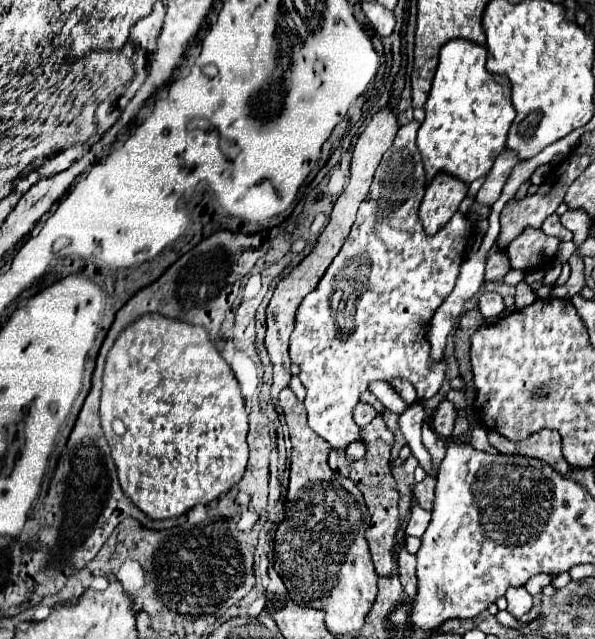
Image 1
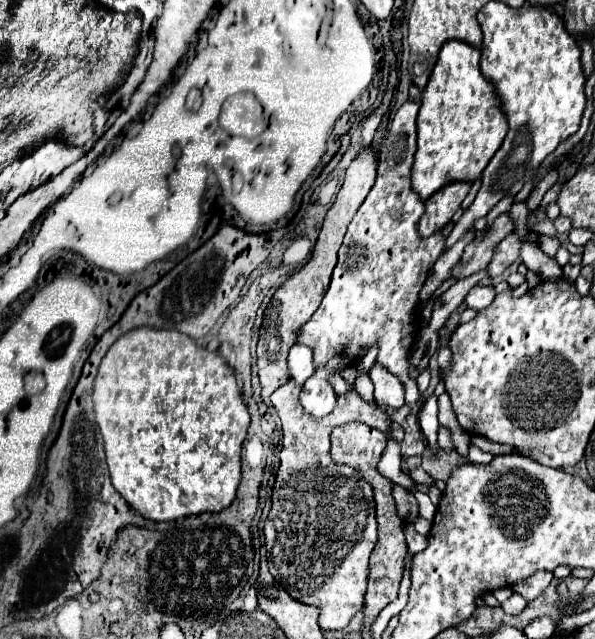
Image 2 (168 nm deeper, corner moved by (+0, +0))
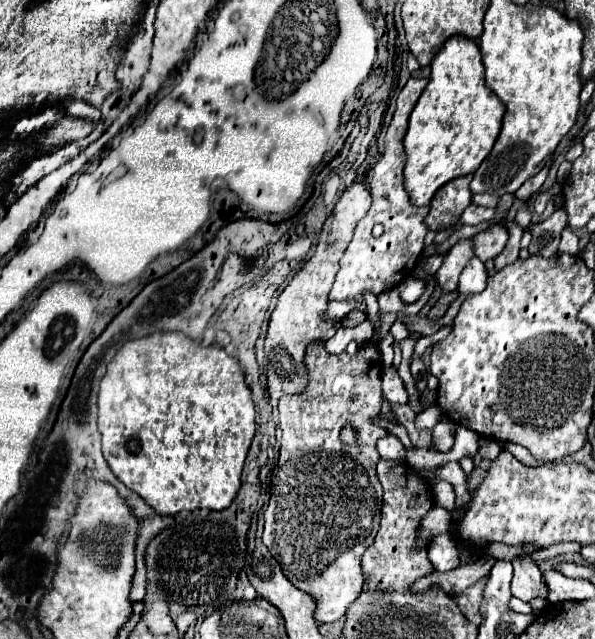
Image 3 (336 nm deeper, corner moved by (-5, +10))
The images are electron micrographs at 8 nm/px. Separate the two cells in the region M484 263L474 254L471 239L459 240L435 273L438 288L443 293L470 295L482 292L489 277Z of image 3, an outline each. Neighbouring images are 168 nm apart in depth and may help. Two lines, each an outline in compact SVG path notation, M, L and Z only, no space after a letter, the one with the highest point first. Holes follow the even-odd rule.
M471 239L459 240L445 256L442 266L435 273L438 288L443 293L456 292L458 289L459 276L466 267L470 257L475 256Z
M476 255L470 257L470 260L466 263L466 267L459 276L456 293L470 295L485 290L489 275L484 267L484 263Z

